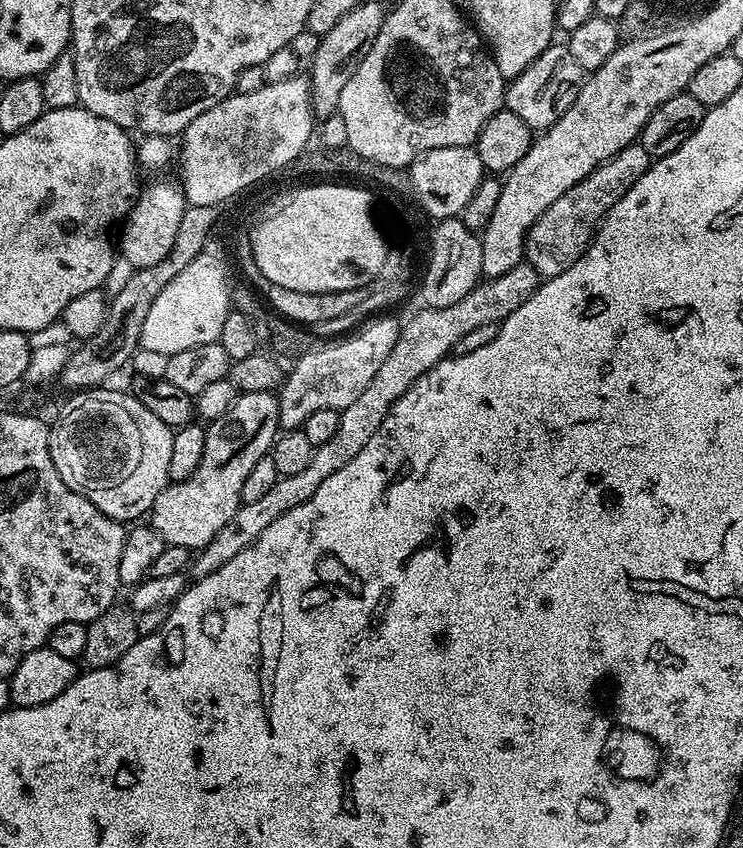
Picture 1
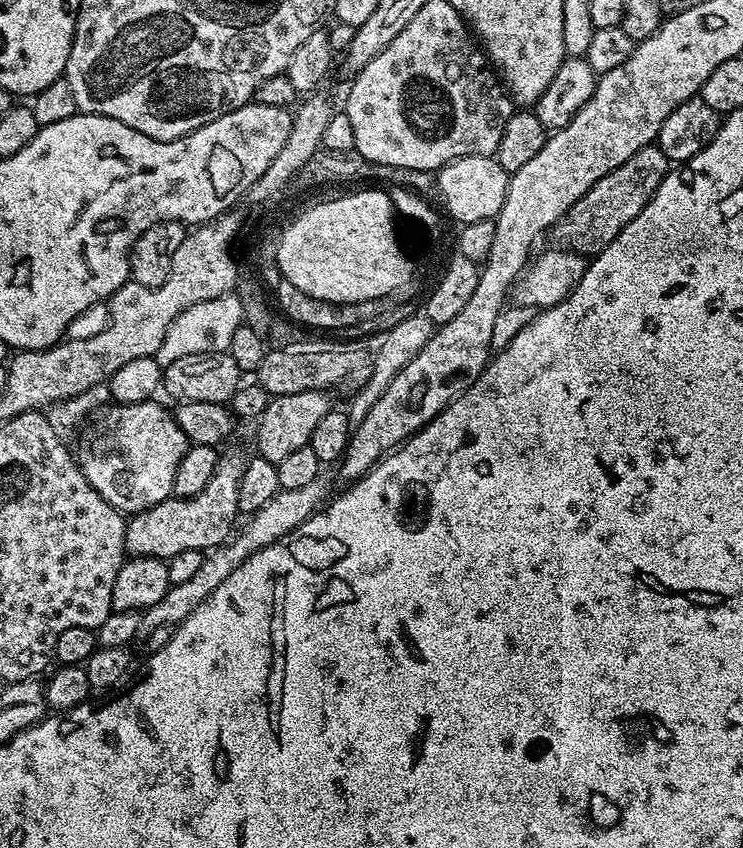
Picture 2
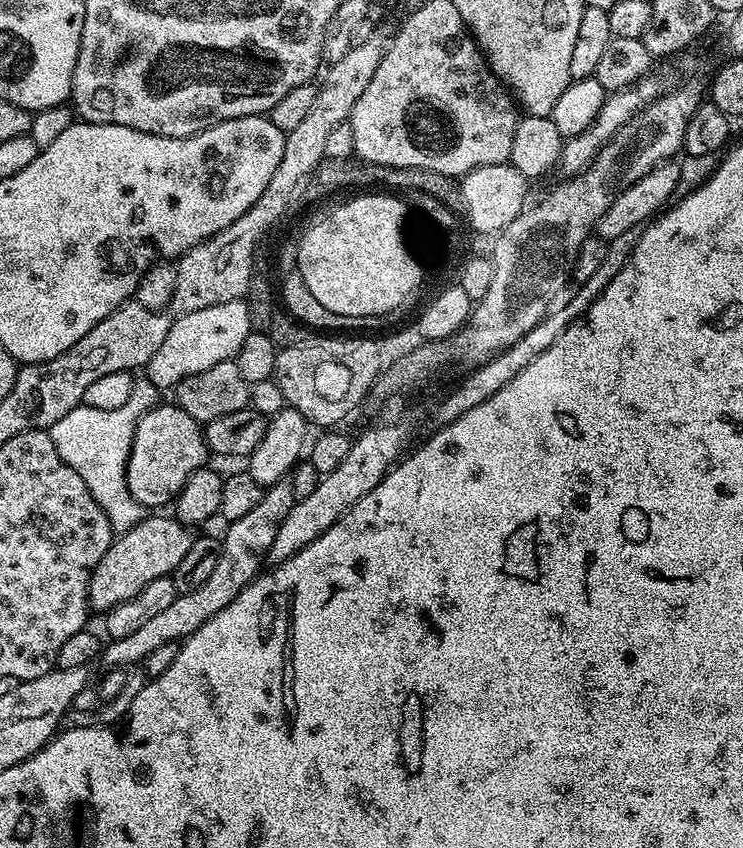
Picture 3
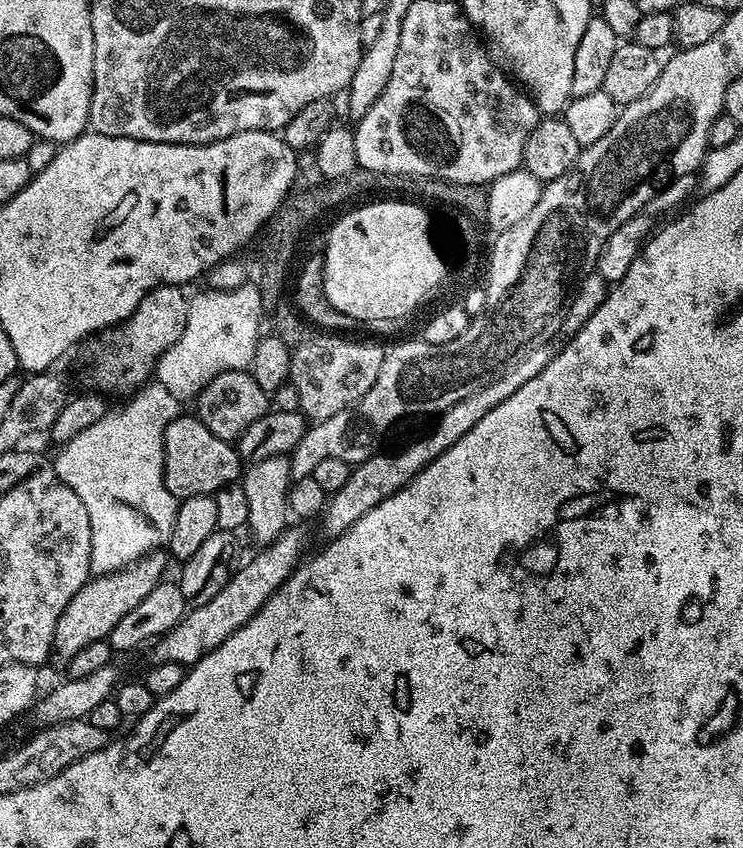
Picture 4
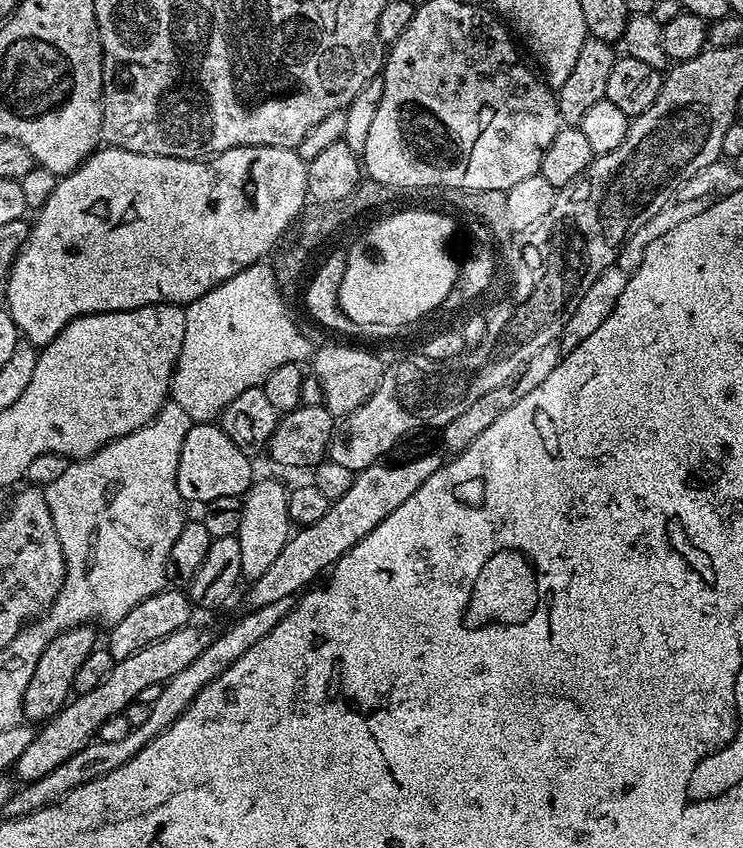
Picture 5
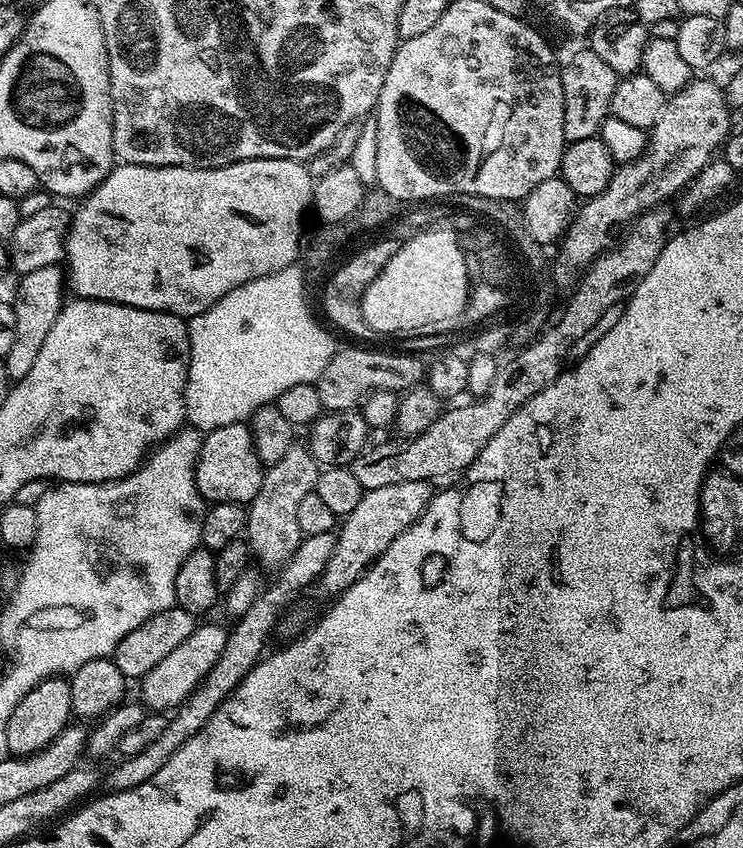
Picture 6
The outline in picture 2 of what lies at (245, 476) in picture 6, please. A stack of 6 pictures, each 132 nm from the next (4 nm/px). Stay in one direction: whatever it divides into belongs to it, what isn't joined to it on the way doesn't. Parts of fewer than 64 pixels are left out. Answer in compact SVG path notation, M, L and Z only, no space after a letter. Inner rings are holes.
M146 400L141 404L111 406L112 408L106 409L89 428L81 427L75 437L76 465L82 470L86 482L90 482L90 486L94 486L94 490L98 490L98 494L102 494L106 502L110 502L110 506L125 514L135 514L150 506L158 506L172 496L174 473L190 446L186 434L182 434L182 426L178 426L175 415L156 403Z

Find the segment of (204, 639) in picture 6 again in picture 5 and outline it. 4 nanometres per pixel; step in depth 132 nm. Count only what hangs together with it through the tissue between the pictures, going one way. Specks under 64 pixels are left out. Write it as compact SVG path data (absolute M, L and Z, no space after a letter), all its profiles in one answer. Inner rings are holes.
M420 456L405 464L384 463L388 462L377 462L355 473L350 490L346 490L342 498L331 501L326 514L322 514L318 522L289 535L286 546L282 546L278 559L270 565L270 570L266 570L262 578L247 585L248 593L244 596L243 606L245 609L270 606L270 602L279 602L281 598L293 598L303 593L309 585L319 581L332 565L337 564L358 541L366 538L366 534L370 534L378 522L394 514L394 510L398 510L398 506L402 506L402 502L406 502L406 498L410 498L410 494L414 494L414 490L418 490L426 478L430 478L430 474L442 467L442 460L436 456Z

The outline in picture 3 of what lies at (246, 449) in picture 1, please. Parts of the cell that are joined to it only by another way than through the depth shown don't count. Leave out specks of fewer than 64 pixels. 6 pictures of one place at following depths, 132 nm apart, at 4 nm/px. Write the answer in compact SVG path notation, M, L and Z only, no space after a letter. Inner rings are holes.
M164 514L145 515L131 530L119 533L106 554L102 554L102 562L94 566L88 587L88 602L95 611L97 608L104 614L109 608L134 598L134 594L138 594L142 586L154 582L154 578L171 576L178 562L186 558L194 539L193 529L171 515L160 515Z

